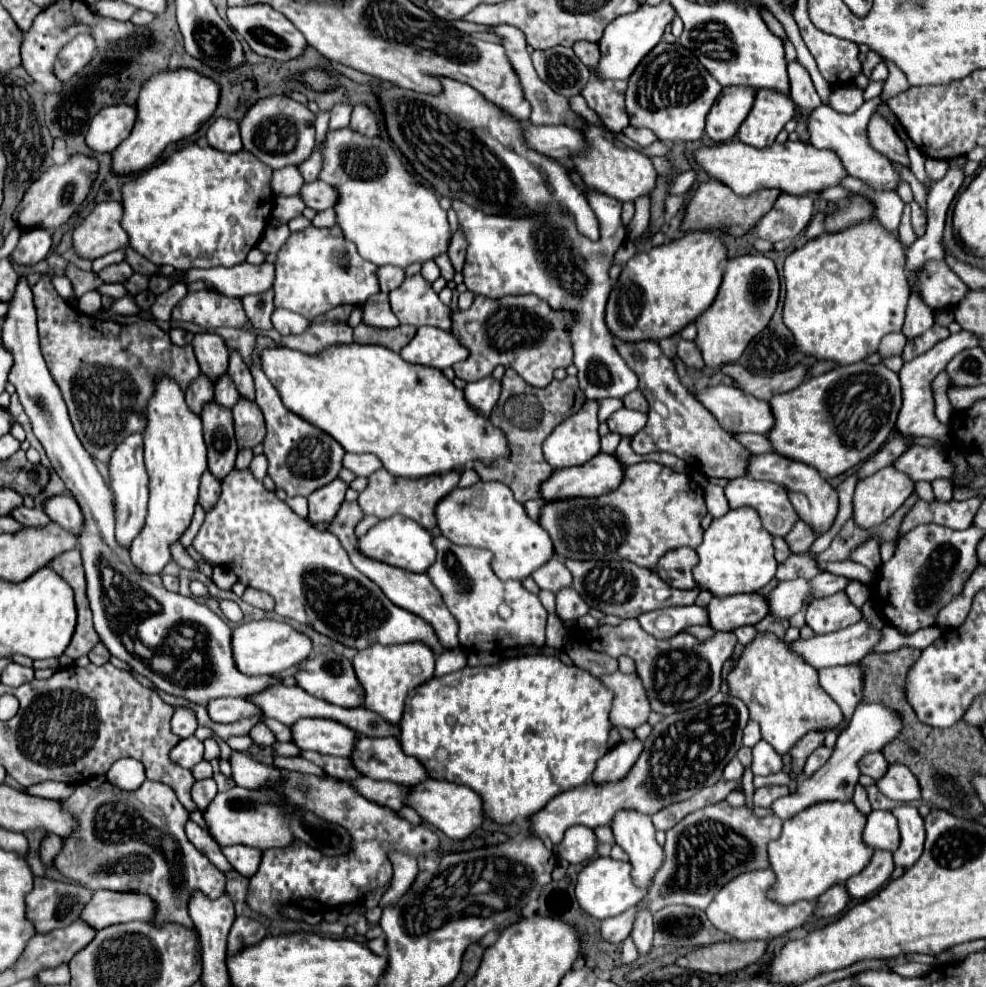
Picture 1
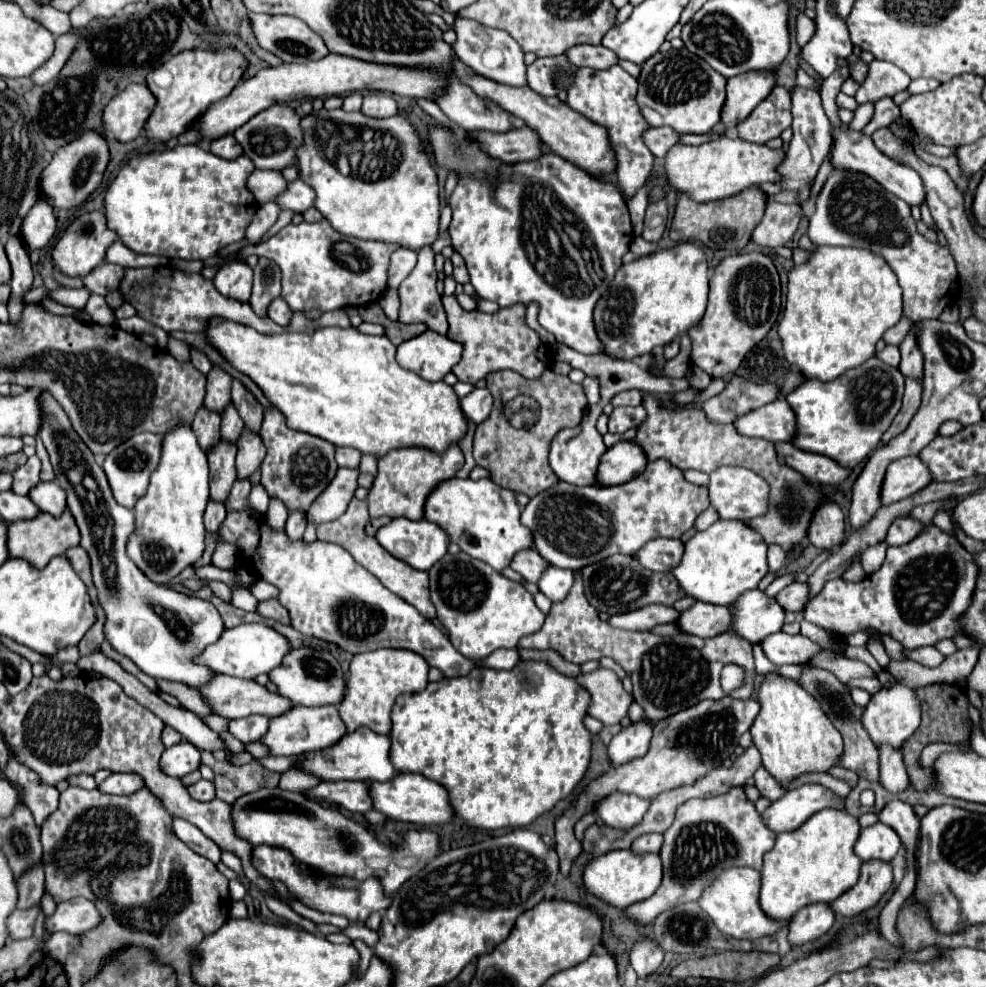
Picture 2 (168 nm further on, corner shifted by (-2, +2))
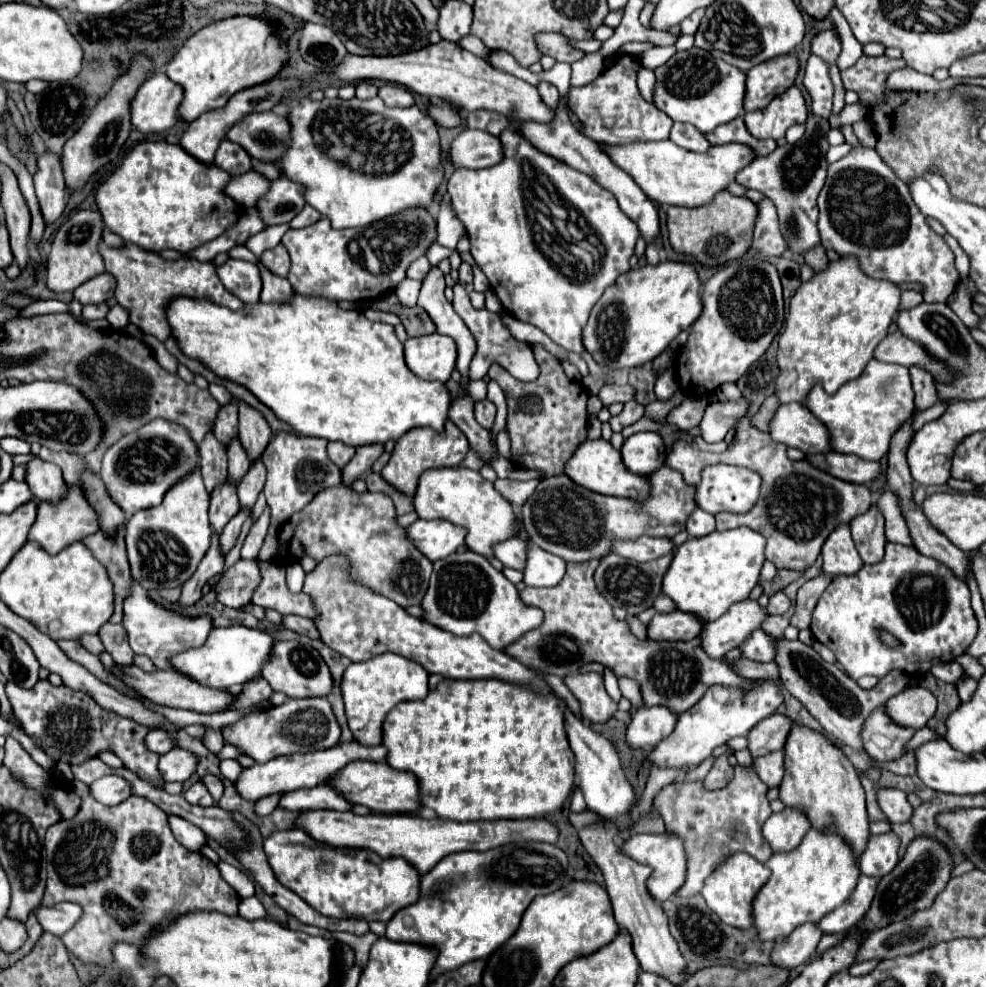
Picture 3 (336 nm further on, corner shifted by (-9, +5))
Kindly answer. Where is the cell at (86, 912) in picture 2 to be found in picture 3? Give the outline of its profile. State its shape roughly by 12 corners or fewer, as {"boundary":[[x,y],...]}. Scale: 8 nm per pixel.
{"boundary":[[75,903],[37,905],[45,931],[61,937],[81,917]]}

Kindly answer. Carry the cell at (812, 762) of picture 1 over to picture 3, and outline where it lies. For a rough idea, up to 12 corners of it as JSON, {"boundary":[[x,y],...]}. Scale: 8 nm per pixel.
{"boundary":[[775,639],[785,689],[857,749],[863,721],[903,691],[891,671],[865,691],[801,641]]}

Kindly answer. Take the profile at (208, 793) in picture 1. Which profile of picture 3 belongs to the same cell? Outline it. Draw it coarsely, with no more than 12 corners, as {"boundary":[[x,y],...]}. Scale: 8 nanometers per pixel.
{"boundary":[[201,781],[185,791],[191,805],[211,807],[213,797]]}

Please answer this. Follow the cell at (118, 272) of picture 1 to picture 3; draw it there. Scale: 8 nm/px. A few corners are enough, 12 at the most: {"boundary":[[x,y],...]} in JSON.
{"boundary":[[101,273],[73,291],[81,305],[113,297],[115,279]]}

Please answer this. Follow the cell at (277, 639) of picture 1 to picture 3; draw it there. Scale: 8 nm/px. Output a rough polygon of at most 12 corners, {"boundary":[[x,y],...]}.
{"boundary":[[245,625],[211,631],[171,669],[205,687],[253,679],[273,637]]}

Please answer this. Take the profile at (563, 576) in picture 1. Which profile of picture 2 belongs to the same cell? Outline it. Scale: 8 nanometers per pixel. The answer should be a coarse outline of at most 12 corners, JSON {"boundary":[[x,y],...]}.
{"boundary":[[536,550],[518,552],[510,564],[528,582],[538,582],[548,562]]}

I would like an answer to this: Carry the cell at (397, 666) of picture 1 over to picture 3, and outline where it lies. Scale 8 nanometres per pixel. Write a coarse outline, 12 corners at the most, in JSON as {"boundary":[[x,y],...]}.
{"boundary":[[389,653],[341,679],[347,725],[361,745],[401,701],[425,699],[429,673]]}

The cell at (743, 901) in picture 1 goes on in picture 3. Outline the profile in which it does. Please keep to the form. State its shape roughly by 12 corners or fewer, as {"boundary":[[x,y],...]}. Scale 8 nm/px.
{"boundary":[[747,853],[727,857],[701,895],[723,923],[753,927],[751,901],[771,871]]}

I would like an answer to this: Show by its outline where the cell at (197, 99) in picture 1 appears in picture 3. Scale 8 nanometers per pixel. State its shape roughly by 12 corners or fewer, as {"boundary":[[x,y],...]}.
{"boundary":[[267,17],[197,31],[167,65],[181,119],[277,77],[287,43]]}

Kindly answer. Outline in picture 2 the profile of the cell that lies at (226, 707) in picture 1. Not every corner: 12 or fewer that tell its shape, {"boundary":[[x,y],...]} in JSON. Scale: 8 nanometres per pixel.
{"boundary":[[162,682],[162,692],[178,698],[200,718],[212,716],[212,706],[186,684]]}

